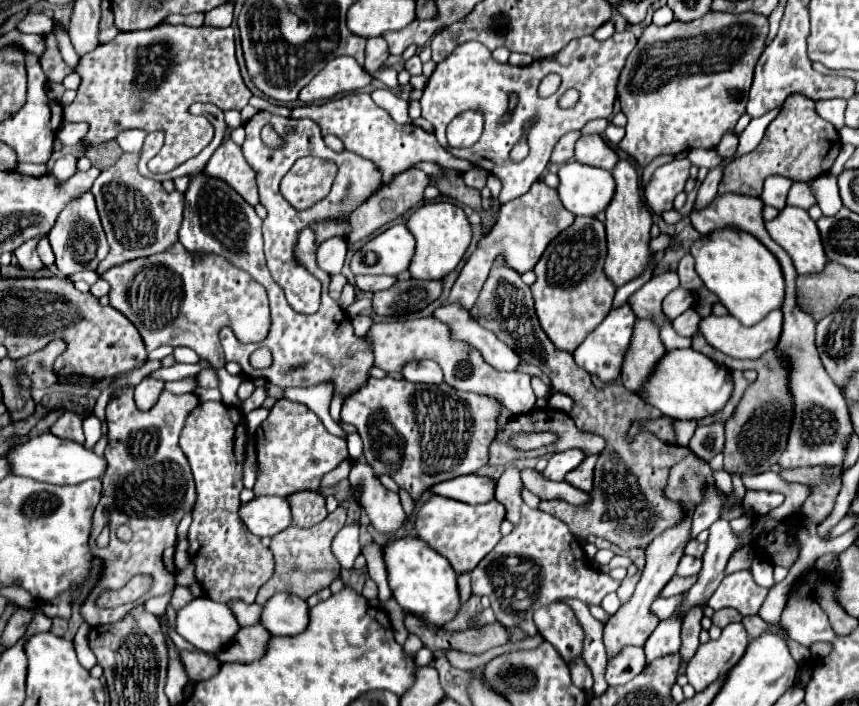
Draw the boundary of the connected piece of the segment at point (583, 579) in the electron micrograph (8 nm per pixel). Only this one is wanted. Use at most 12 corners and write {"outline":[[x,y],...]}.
{"outline":[[508,468],[496,500],[514,530],[470,574],[496,620],[538,634],[550,602],[600,604],[598,574],[570,530],[528,508]]}

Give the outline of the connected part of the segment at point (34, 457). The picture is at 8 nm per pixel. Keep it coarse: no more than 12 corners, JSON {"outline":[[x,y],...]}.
{"outline":[[40,434],[8,450],[10,474],[50,484],[102,478],[106,460]]}

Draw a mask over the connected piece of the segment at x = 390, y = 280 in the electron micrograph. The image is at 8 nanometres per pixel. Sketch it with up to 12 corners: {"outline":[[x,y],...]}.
{"outline":[[356,276],[362,292],[380,292],[396,282],[394,276]]}

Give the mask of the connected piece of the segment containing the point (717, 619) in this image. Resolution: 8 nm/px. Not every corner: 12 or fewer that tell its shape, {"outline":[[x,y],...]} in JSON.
{"outline":[[718,610],[712,624],[726,628],[730,622],[740,622],[742,616],[736,610]]}

